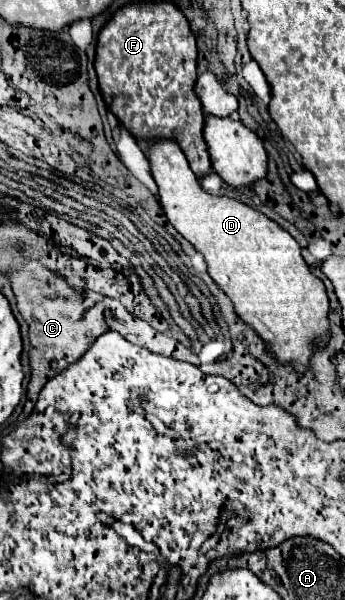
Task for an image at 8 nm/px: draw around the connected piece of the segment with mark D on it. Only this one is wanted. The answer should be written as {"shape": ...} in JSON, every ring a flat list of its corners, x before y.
{"shape":[[155,141,149,147,149,163,153,179,159,187,159,203,163,213,167,215,169,223,203,255,207,273,233,301,233,309,239,319,265,341,265,349,273,353,279,363,291,365,297,369,297,373,305,373,311,367,311,357,319,345,325,347,329,343,329,299,323,281,311,275,307,263,303,261,299,243,283,227,279,227,263,213,251,209,249,205,205,193,175,141]]}

